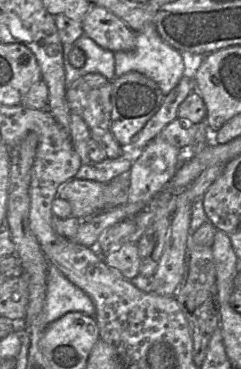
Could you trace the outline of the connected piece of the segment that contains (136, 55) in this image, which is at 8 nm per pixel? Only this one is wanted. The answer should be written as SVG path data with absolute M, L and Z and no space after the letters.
M154 24L146 25L135 34L135 48L132 51L115 52L115 76L120 77L126 73L136 71L156 82L167 95L174 89L181 78L190 69L187 56L167 44L158 34Z

